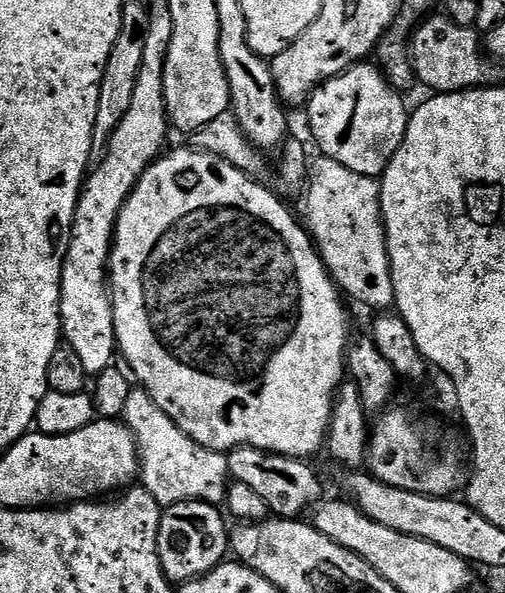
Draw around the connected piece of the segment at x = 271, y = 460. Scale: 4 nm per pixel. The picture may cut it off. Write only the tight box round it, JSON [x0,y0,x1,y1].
[226,448,323,520]

